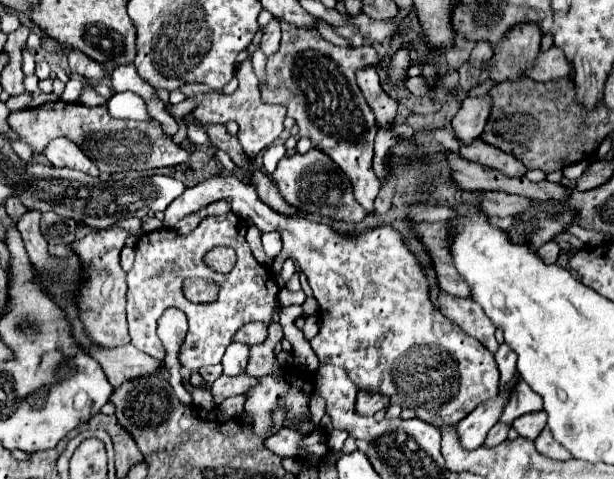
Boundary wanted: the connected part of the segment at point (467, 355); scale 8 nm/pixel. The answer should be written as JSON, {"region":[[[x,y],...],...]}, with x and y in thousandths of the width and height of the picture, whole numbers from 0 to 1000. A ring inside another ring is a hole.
{"region":[[[365,363],[345,367],[306,392],[293,413],[287,413],[267,443],[267,472],[283,476],[290,459],[355,418],[378,418],[378,443],[391,455],[414,459],[423,484],[456,484],[463,518],[446,543],[443,564],[450,572],[456,570],[461,543],[469,534],[479,539],[492,572],[498,572],[511,622],[521,639],[521,693],[505,710],[505,722],[518,743],[521,760],[560,764],[567,772],[567,785],[573,789],[573,797],[583,802],[586,814],[632,823],[638,831],[638,843],[671,852],[684,877],[700,881],[707,889],[746,885],[782,839],[792,839],[792,831],[801,831],[811,818],[814,781],[805,739],[795,735],[782,714],[775,714],[775,706],[756,697],[749,681],[730,668],[704,635],[700,593],[681,543],[655,509],[655,497],[642,472],[622,468],[599,476],[590,489],[567,493],[541,480],[534,468],[508,463],[502,455],[463,455],[459,447],[450,447],[430,422],[423,422],[417,392],[410,384],[401,384],[384,367]]]}

